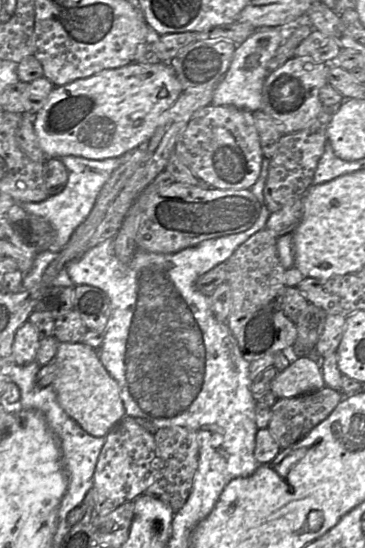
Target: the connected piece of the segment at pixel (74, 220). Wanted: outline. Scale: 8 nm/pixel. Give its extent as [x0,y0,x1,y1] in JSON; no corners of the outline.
[19,156,122,250]

